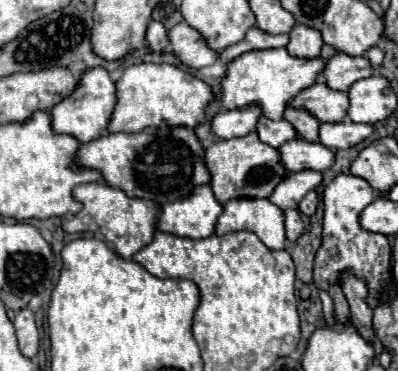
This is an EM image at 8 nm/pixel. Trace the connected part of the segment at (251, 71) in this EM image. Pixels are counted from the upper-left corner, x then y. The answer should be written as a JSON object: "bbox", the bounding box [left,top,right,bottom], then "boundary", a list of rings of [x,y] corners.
{"bbox":[222,48,324,120],"boundary":[[[286,48],[276,50],[254,50],[238,56],[236,60],[226,64],[226,76],[222,78],[222,106],[228,110],[242,108],[248,104],[258,104],[262,114],[270,120],[282,120],[282,114],[300,90],[312,86],[322,72],[324,62],[316,60],[300,60],[288,54]]]}

